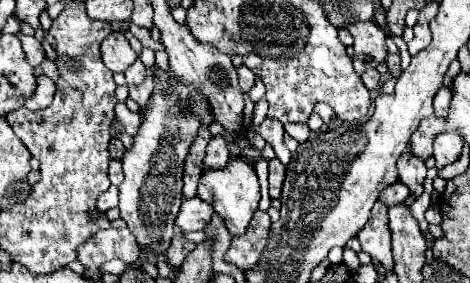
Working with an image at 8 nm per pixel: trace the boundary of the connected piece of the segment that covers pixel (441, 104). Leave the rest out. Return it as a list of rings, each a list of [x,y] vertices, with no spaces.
[[[442,87],[442,91],[438,91],[436,99],[434,99],[434,113],[440,115],[440,117],[446,117],[448,113],[448,105],[450,105],[450,99],[452,99],[452,93],[448,87]]]

